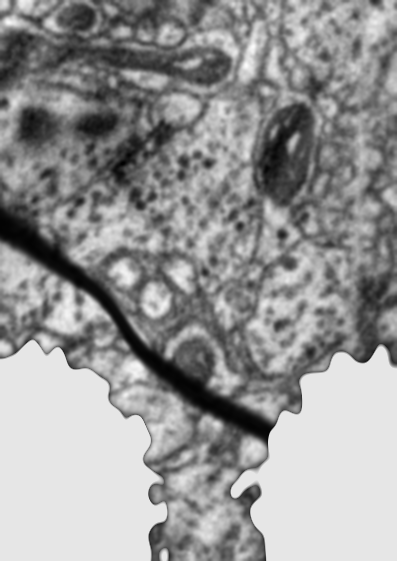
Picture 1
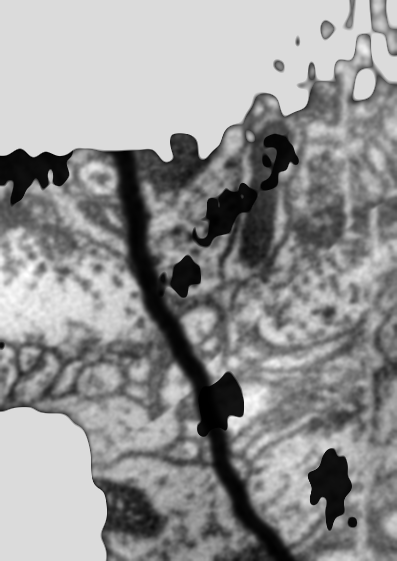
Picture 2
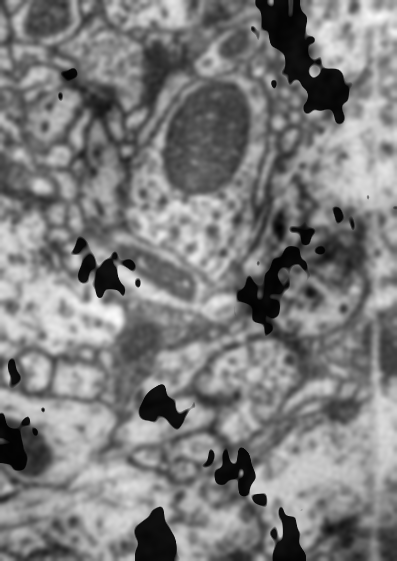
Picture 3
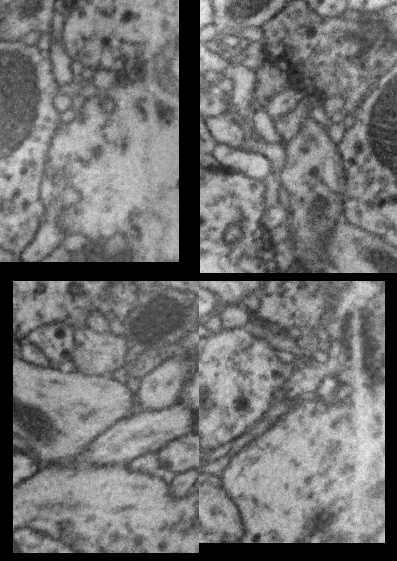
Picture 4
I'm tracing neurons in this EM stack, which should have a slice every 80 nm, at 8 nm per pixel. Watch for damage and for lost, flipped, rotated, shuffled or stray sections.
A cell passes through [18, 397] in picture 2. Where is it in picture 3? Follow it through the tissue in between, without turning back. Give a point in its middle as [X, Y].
[37, 368]

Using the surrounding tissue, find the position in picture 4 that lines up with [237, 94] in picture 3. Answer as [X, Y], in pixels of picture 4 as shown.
[26, 63]

